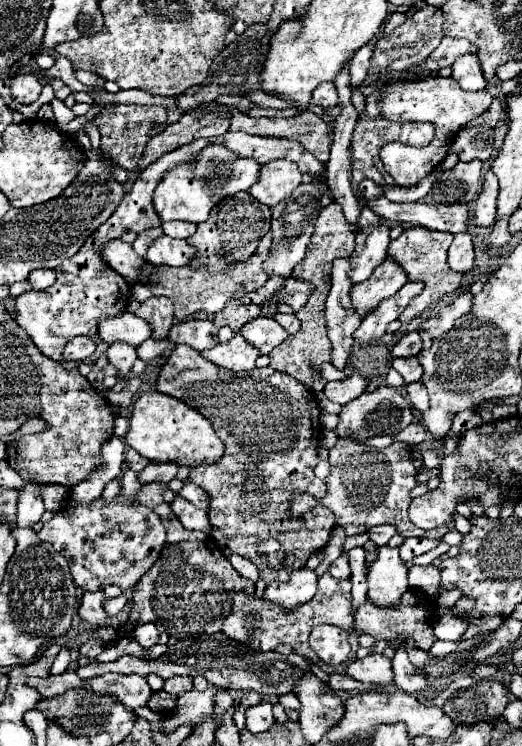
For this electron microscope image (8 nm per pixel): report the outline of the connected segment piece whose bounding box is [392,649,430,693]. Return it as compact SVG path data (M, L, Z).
M398 649L394 659L394 683L406 691L406 693L422 693L426 689L430 689L428 681L418 681L420 677L414 673L414 665L408 661L408 653L404 649Z

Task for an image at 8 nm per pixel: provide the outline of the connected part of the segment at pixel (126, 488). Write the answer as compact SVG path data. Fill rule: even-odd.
M126 469L122 473L122 489L120 489L120 497L124 497L130 503L136 503L136 491L140 489L140 481L138 481L138 473L132 469Z

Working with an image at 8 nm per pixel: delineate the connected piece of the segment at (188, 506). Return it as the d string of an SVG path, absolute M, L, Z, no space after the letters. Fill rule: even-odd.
M176 497L172 501L172 511L174 515L180 519L180 523L186 527L186 529L198 529L198 531L212 531L210 523L208 523L208 513L194 507L190 501L186 501L184 497Z

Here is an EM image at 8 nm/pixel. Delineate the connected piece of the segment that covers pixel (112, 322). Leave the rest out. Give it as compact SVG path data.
M120 313L114 319L100 319L100 327L98 327L98 335L104 343L116 343L116 341L124 341L132 347L138 347L142 341L146 341L150 337L150 325L140 319L134 313Z

